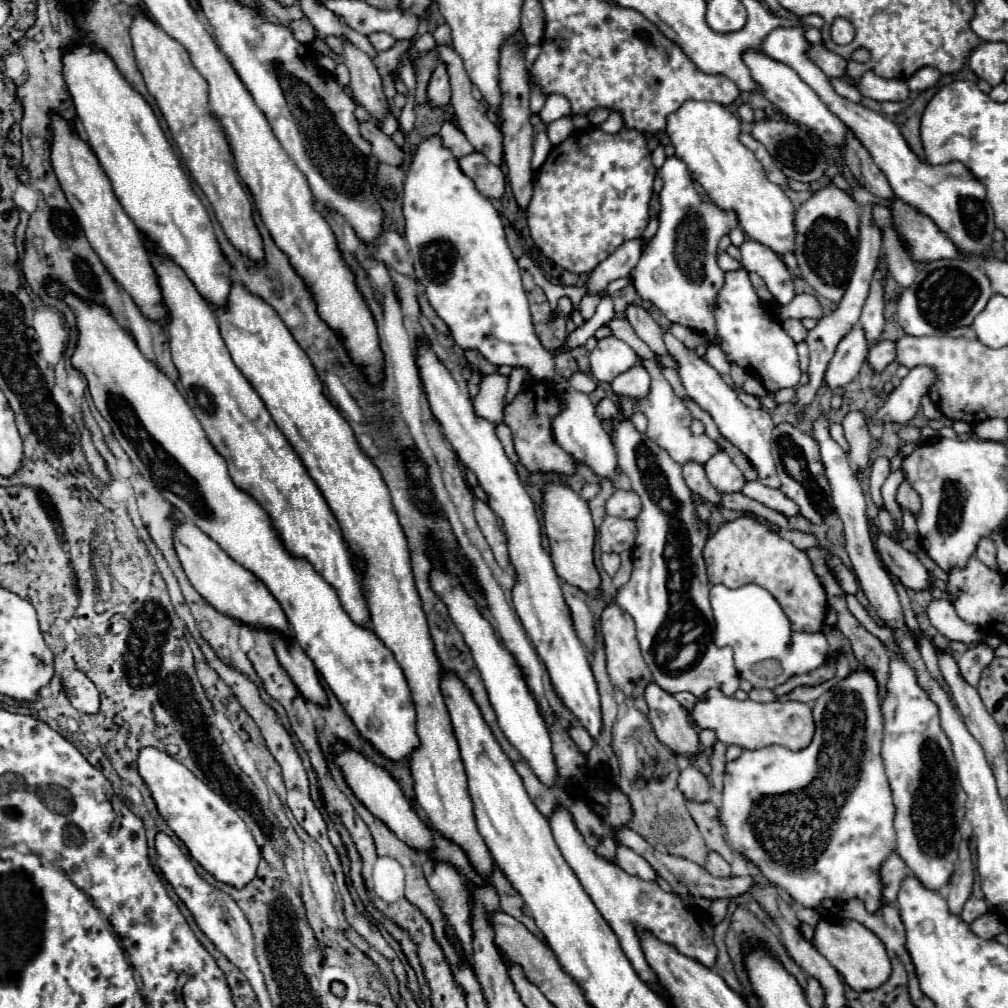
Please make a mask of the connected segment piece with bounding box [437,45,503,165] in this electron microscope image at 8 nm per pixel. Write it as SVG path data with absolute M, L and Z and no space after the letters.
M437 45L437 51L439 51L441 61L443 61L443 63L449 63L449 77L451 77L451 89L453 89L451 105L453 105L455 117L457 117L457 121L459 121L459 129L465 133L465 137L467 137L469 143L475 147L475 151L483 153L491 163L501 165L501 163L503 163L503 133L499 131L497 125L493 125L493 123L487 119L487 109L485 109L485 105L483 105L481 101L473 99L473 95L471 95L471 81L469 81L469 77L465 75L461 57L459 57L451 47Z

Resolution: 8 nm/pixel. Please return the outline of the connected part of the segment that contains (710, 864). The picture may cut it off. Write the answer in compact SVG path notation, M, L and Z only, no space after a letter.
M709 851L709 853L707 853L705 869L707 869L711 875L731 875L729 863L727 863L719 853L715 853L715 851Z

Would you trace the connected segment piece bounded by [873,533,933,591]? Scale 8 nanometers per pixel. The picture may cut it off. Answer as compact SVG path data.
M877 533L873 541L875 541L875 549L885 569L891 575L895 575L907 589L929 591L933 587L933 579L929 571L923 567L923 563L913 553L903 549L899 543L895 543L885 533Z

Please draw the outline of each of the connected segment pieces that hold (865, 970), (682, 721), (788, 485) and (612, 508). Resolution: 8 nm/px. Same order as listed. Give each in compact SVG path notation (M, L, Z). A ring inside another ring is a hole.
M819 921L819 925L815 927L813 943L819 949L819 953L841 973L841 977L853 991L877 989L891 975L891 961L885 951L885 945L873 931L869 931L857 921L843 921L843 923Z
M651 683L645 691L649 705L649 721L661 743L665 743L677 757L695 757L701 753L699 735L689 723L689 713L681 709L673 695L665 695L661 687Z
M779 423L773 429L771 453L775 457L777 473L781 479L781 491L801 507L801 515L805 519L809 519L811 523L825 521L825 517L829 517L833 507L831 507L829 483L827 483L825 471L821 467L821 455L819 455L817 441L791 423ZM787 459L789 459L789 463L787 463Z
M617 489L607 501L607 515L615 515L623 519L637 519L639 513L641 513L641 499L635 491Z

